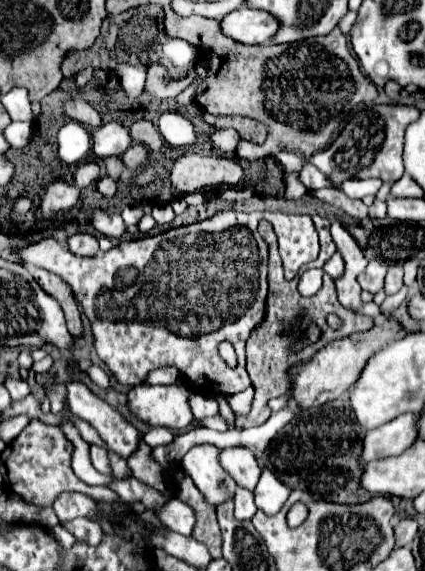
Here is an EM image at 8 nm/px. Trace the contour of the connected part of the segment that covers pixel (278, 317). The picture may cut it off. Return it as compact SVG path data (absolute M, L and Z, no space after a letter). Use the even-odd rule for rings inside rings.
M314 215L314 225L316 225L316 231L318 231L320 252L317 259L313 262L303 266L297 277L294 277L292 281L286 281L284 275L282 275L282 263L280 263L280 255L278 255L278 242L277 237L273 231L271 224L267 221L261 221L258 225L258 232L266 241L268 247L270 247L270 263L268 263L268 269L270 269L270 275L268 275L268 299L266 299L266 315L264 315L264 321L254 329L254 333L250 335L248 339L248 373L250 373L250 379L252 379L252 385L254 385L254 400L250 405L250 413L248 415L236 415L236 427L238 429L248 429L248 427L256 427L256 425L262 425L266 423L266 419L270 417L270 409L266 405L268 399L272 397L280 397L286 393L286 387L288 387L288 367L292 367L298 359L308 359L312 357L318 349L322 349L324 345L328 345L330 341L336 341L336 339L344 339L352 333L362 333L362 331L368 331L374 327L374 321L372 317L366 317L366 315L360 315L360 313L354 313L354 311L348 311L344 309L338 299L336 299L336 289L334 289L334 279L327 273L322 277L322 289L314 295L314 297L302 297L298 293L298 283L301 275L310 268L323 268L324 264L332 253L336 251L336 245L330 237L330 221L326 217L320 217L320 215ZM328 313L336 313L338 317L344 319L344 327L338 329L338 331L332 331L328 325L326 325L326 315ZM310 325L318 325L320 329L320 339L314 343L314 345L306 345L300 353L292 355L290 353L290 345L296 345L296 339L302 337L302 333L306 331L306 327Z

